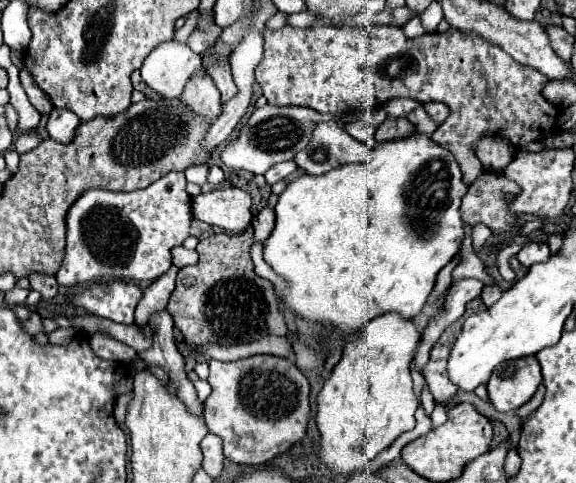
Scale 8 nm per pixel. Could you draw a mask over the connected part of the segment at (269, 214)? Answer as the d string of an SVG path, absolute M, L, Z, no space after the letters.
M264 207L252 221L252 227L254 227L254 241L256 243L266 243L266 239L270 237L270 231L274 231L274 223L276 223L276 217L274 217L274 209L270 207Z

